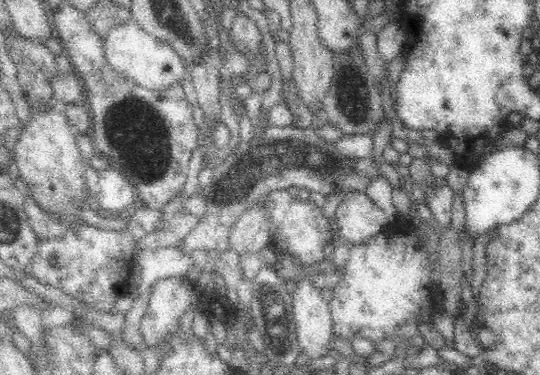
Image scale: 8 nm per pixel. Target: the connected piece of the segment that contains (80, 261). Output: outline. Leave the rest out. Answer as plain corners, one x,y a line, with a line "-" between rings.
30,190
25,196
24,209
38,241
38,255
34,257
32,265
26,267
26,276
44,286
60,288
100,312
114,312
117,299
130,293
129,279
136,244
149,231
154,231
162,218
162,212
138,206
131,215
125,215
126,225
121,230
110,229
106,232
100,230
94,221
67,223
59,215
44,209
33,198

